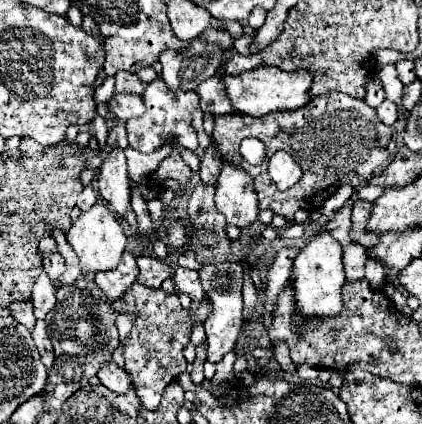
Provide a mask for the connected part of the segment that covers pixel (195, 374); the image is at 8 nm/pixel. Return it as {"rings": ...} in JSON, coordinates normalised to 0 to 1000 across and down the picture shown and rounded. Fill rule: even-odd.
{"rings":[[[472,818],[467,823],[467,847],[457,851],[457,875],[453,875],[453,894],[457,894],[457,903],[472,913],[476,903],[481,903],[481,894],[486,894],[486,884],[481,884],[481,856],[486,856],[486,818]]]}

